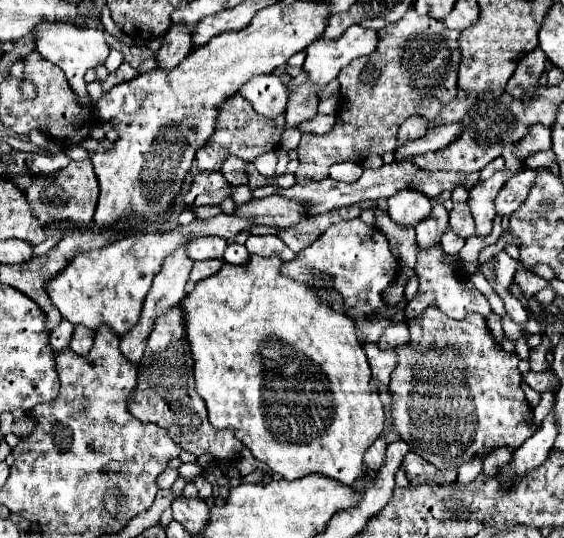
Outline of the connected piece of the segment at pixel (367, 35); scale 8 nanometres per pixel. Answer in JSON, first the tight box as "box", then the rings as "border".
{"box":[304,26,378,98],"border":[[[350,26],[338,40],[316,40],[306,48],[304,72],[308,80],[316,86],[316,96],[320,98],[326,84],[338,76],[338,72],[348,66],[354,58],[372,54],[378,46],[378,32],[362,26]]]}

